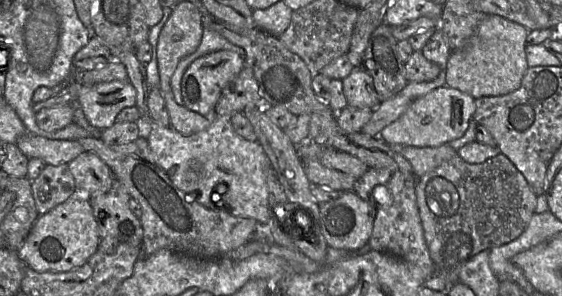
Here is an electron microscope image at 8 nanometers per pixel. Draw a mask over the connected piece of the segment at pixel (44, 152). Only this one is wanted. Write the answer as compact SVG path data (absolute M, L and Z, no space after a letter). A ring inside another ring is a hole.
M30 132L18 138L16 145L28 158L38 158L53 166L68 164L85 151L79 141L52 140Z

